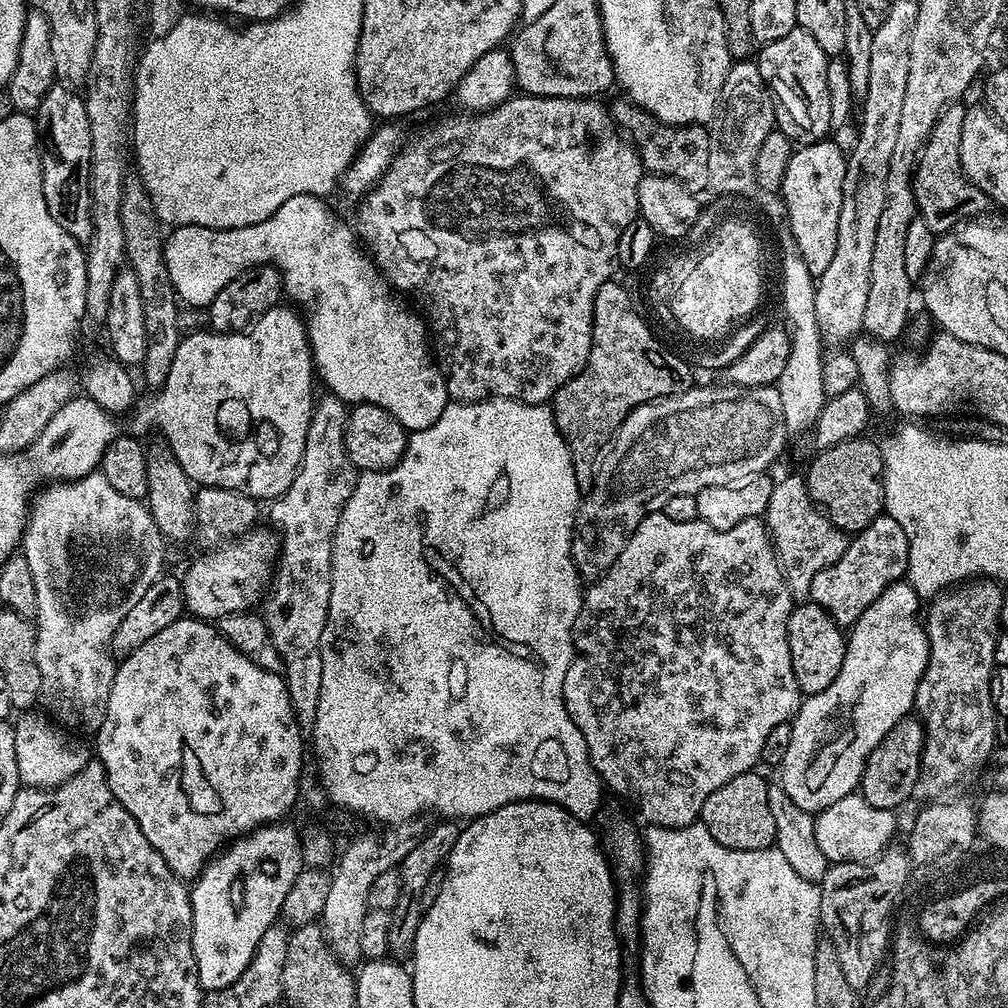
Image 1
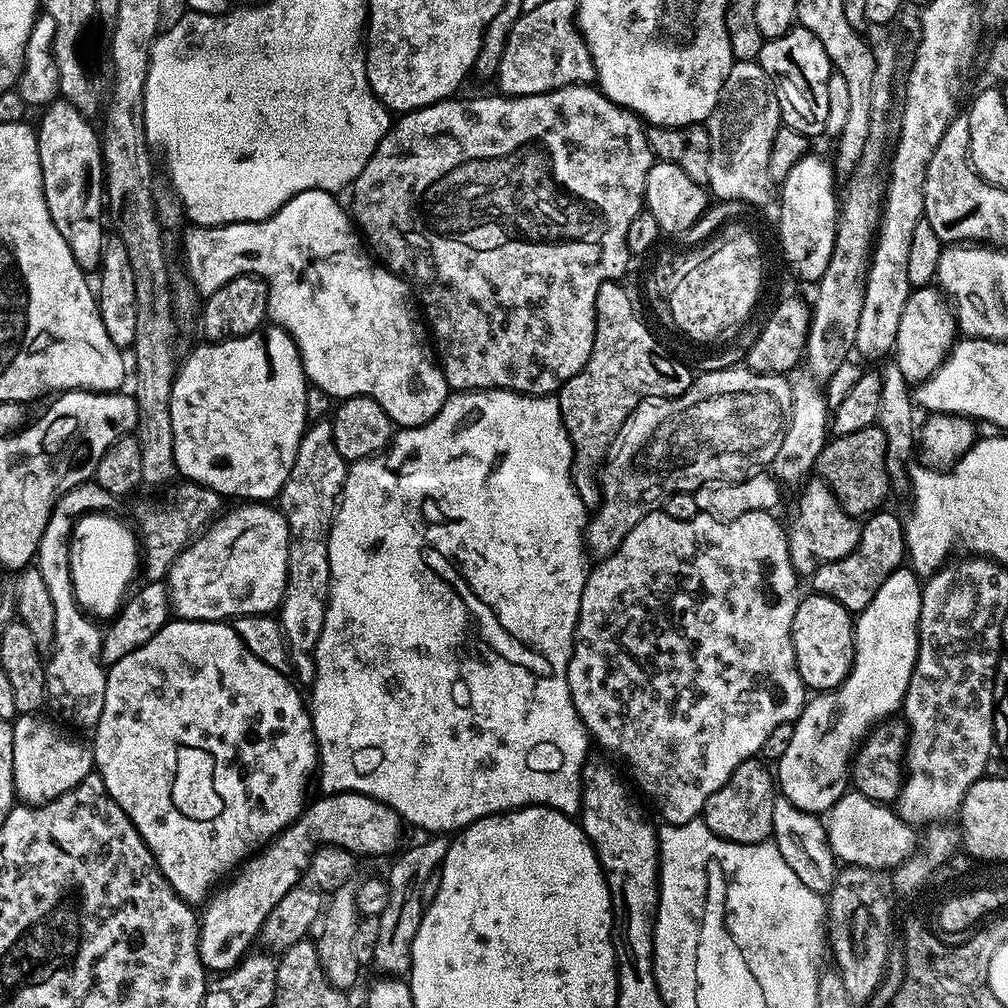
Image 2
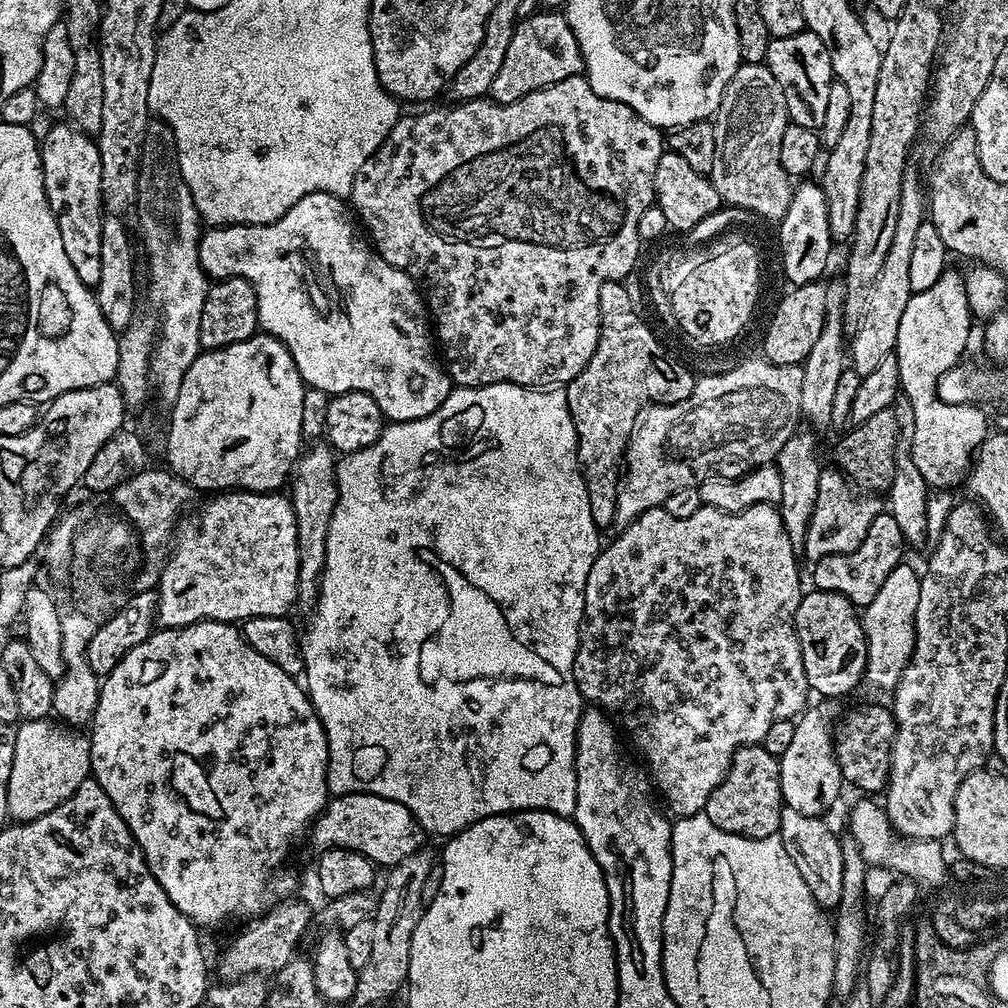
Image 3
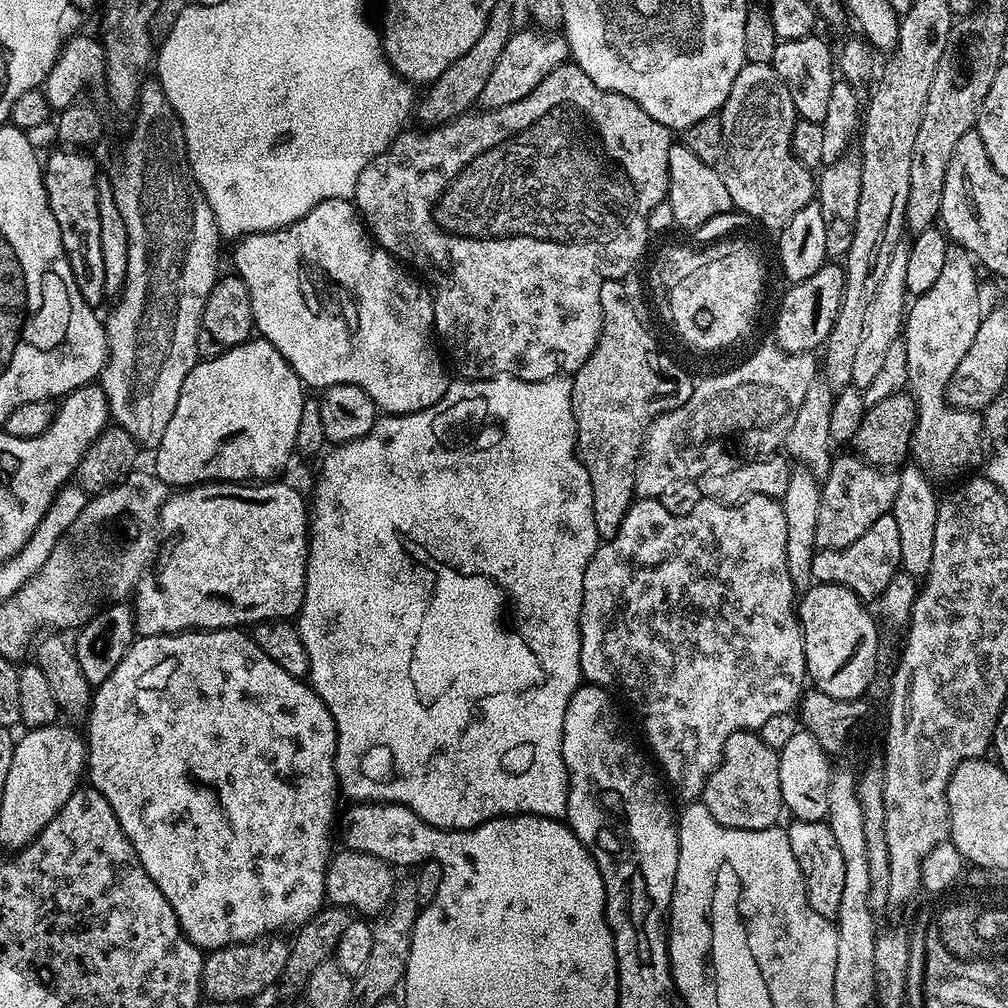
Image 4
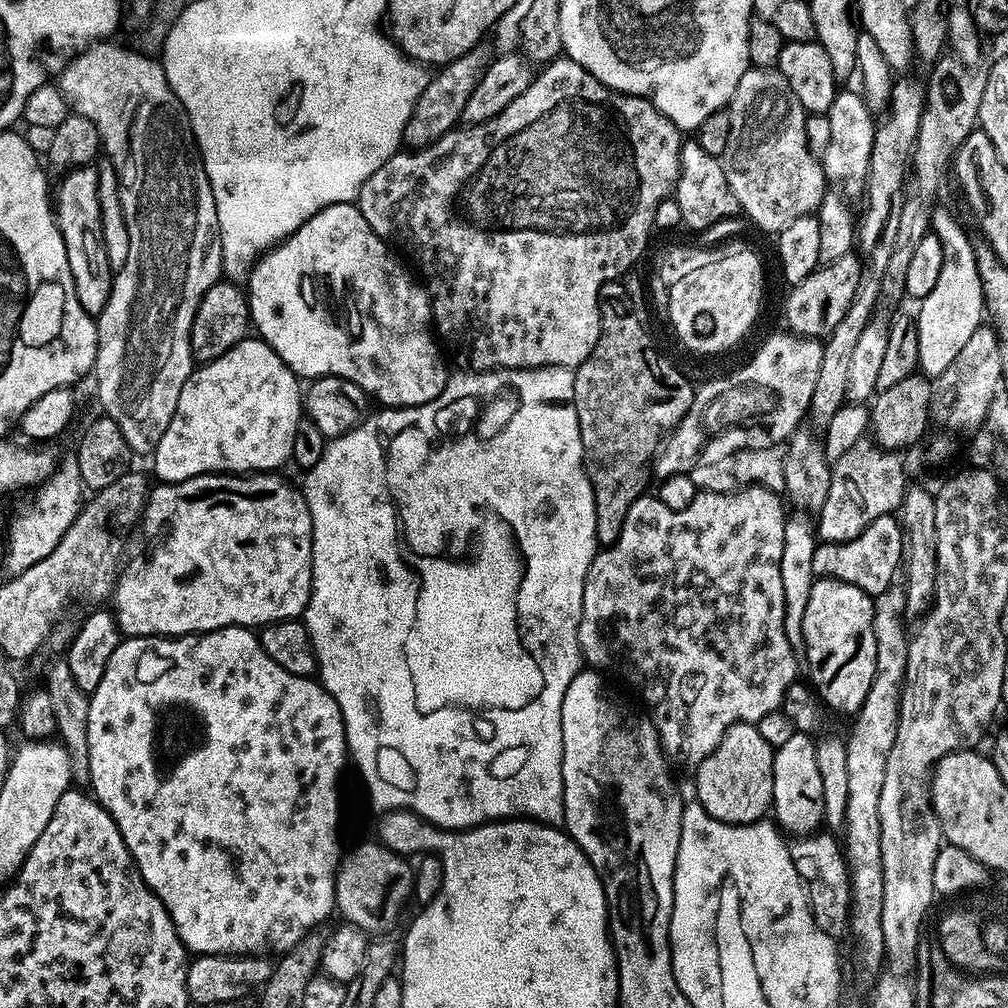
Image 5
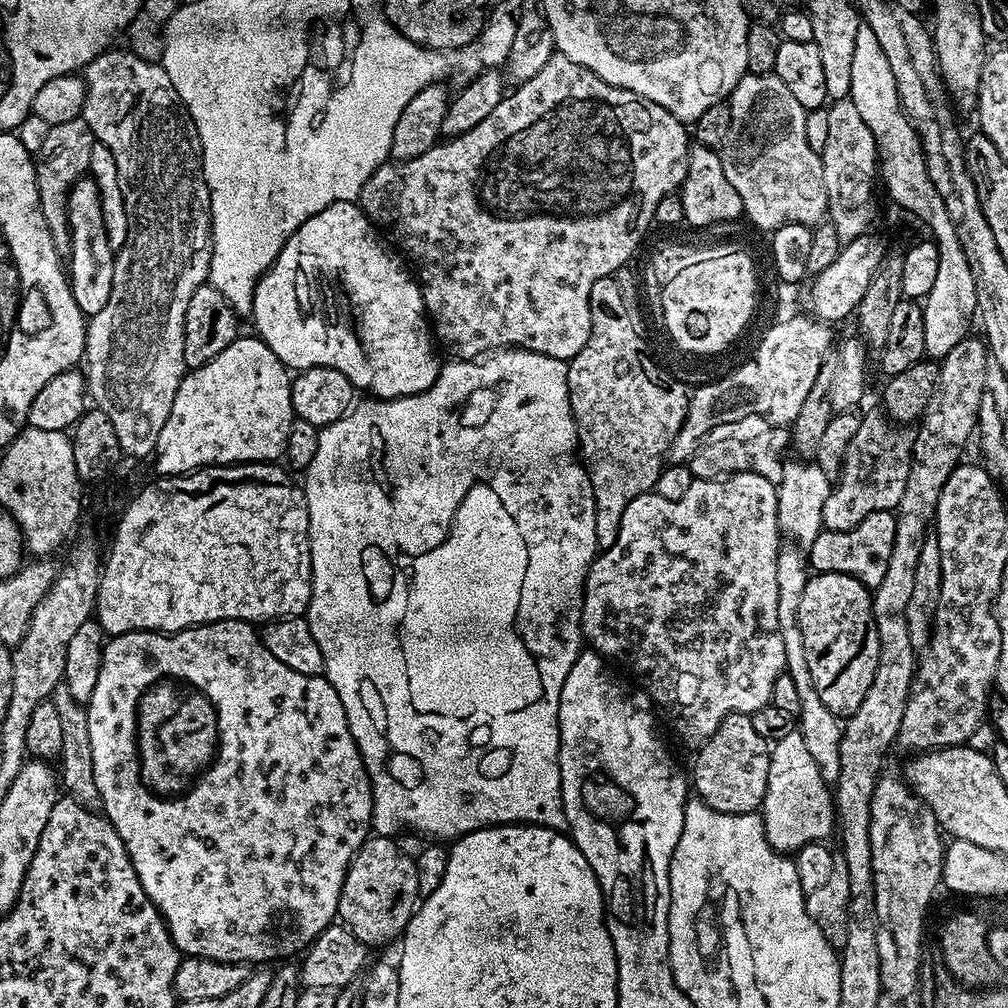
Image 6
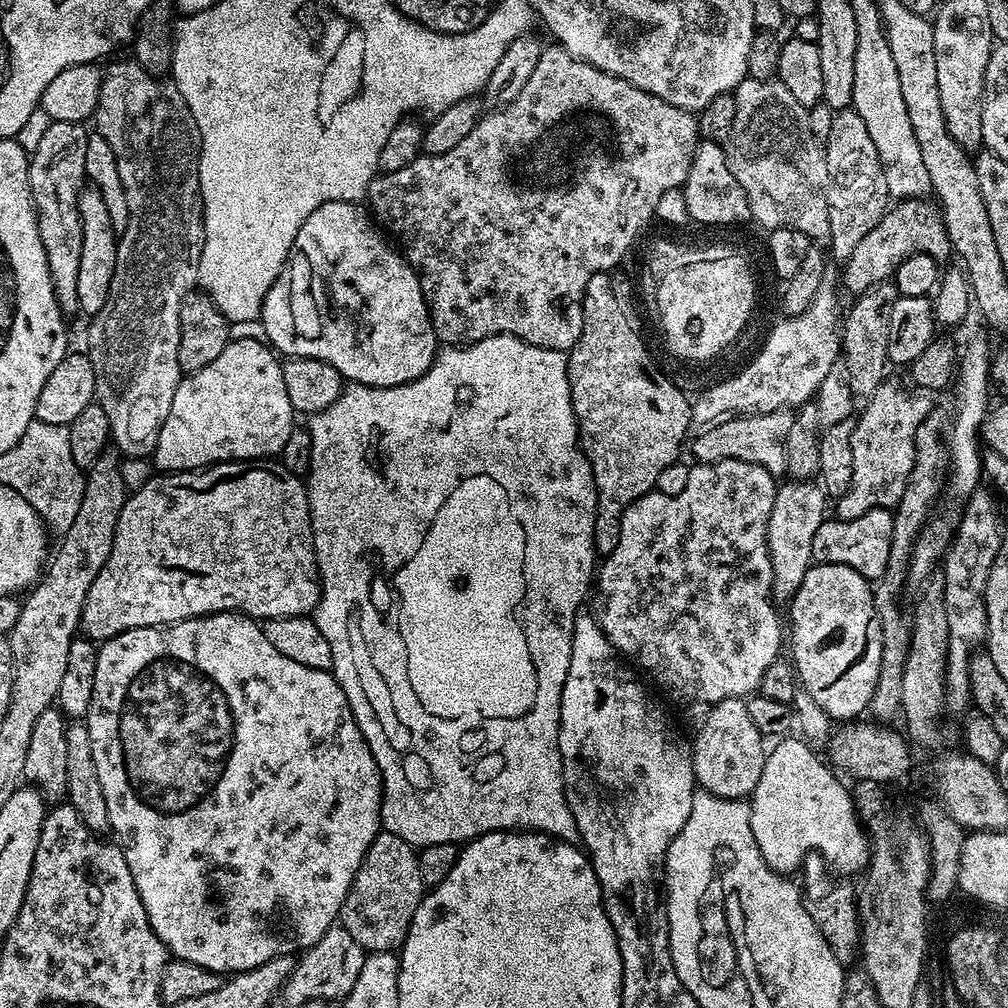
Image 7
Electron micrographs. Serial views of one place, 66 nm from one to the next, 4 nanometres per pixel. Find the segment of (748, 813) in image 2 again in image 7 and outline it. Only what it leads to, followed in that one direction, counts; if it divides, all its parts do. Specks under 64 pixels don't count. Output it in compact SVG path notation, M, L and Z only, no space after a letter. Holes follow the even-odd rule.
M741 697L726 698L722 702L711 705L707 709L704 721L696 732L696 737L690 740L692 754L692 769L696 775L697 785L703 791L715 796L725 796L731 800L743 800L751 797L752 791L758 786L758 778L762 778L762 766L766 759L765 736L760 733L758 726L750 718L747 703Z

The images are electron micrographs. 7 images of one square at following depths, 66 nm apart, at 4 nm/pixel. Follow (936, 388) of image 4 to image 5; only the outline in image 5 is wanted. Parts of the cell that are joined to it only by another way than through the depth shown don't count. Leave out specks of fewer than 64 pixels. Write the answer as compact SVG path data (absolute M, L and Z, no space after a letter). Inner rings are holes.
M948 208L931 209L929 229L935 233L942 247L941 273L930 294L919 303L915 315L918 338L917 367L928 378L935 378L950 366L974 330L984 320L984 295L978 278L975 243L971 241L956 216Z

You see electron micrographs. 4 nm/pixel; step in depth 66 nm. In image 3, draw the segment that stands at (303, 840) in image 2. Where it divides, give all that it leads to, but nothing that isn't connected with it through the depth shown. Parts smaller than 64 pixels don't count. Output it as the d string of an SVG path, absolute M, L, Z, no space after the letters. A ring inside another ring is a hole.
M351 792L332 796L319 816L312 821L312 844L316 850L325 848L345 848L351 852L361 852L377 866L391 866L402 862L419 848L425 847L426 833L420 823L402 806L390 798L382 798L369 792Z

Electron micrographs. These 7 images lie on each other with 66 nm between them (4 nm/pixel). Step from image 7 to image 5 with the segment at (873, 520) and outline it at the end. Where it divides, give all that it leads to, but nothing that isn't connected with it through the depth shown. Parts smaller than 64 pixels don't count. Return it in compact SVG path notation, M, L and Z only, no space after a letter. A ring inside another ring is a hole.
M895 515L874 518L858 538L846 542L820 542L814 550L814 574L826 580L850 582L866 595L882 594L898 576L904 559L904 532Z

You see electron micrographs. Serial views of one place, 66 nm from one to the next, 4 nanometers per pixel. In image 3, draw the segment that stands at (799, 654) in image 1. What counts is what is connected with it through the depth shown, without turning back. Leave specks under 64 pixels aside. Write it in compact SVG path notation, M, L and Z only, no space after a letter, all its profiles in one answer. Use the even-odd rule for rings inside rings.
M819 590L805 591L796 611L796 633L802 650L802 666L813 693L837 698L862 684L868 665L866 634L856 605L845 596Z

